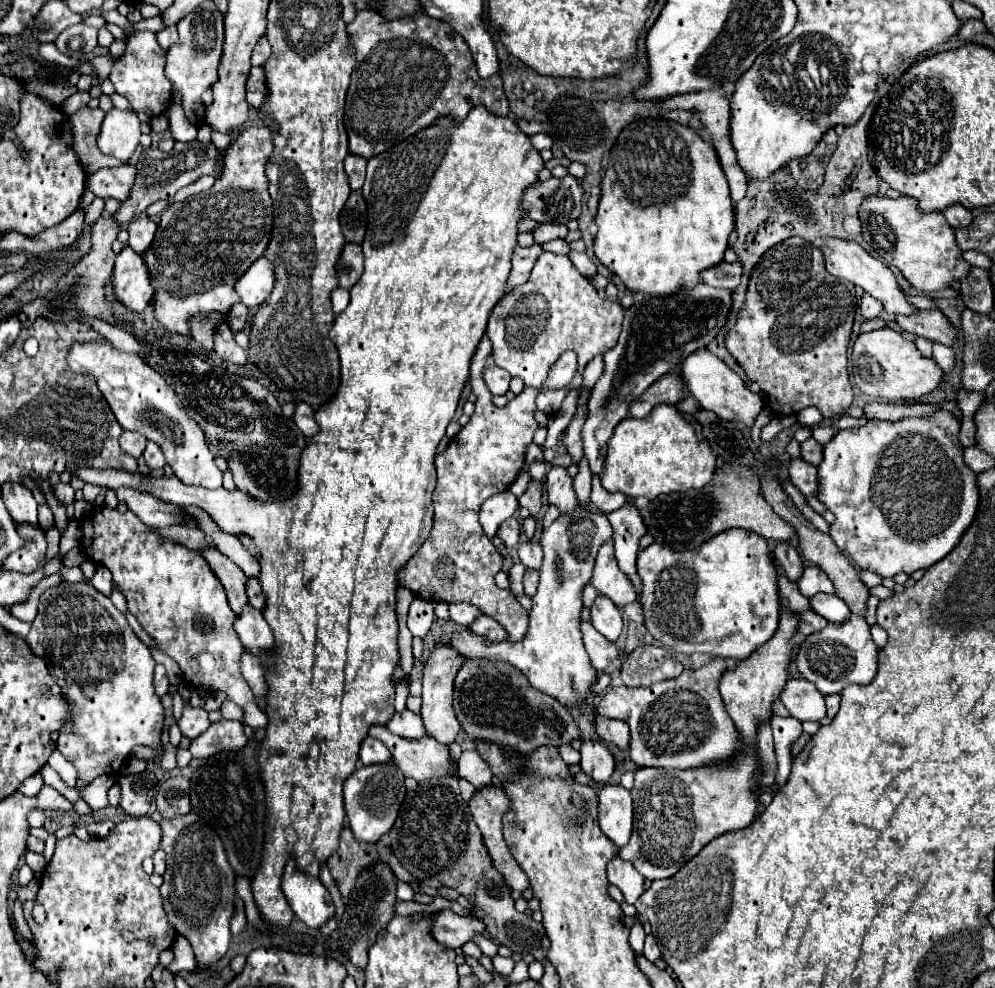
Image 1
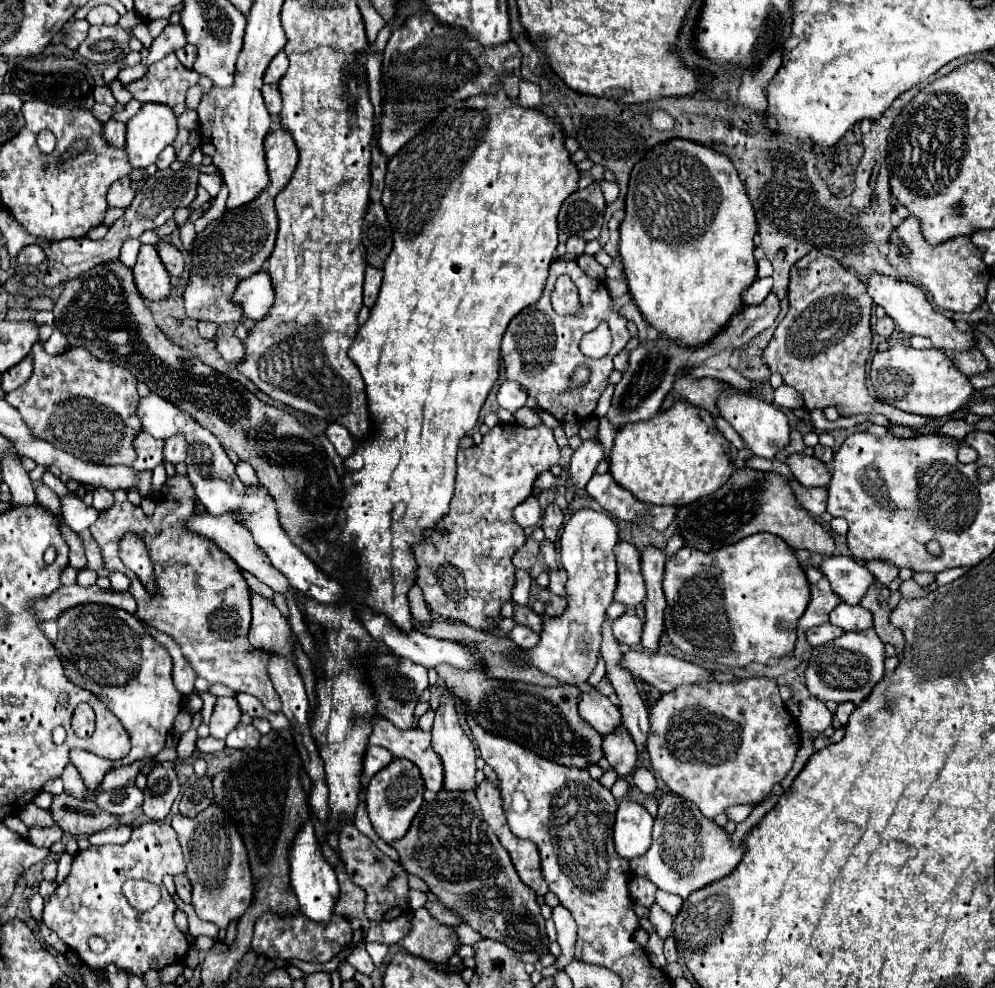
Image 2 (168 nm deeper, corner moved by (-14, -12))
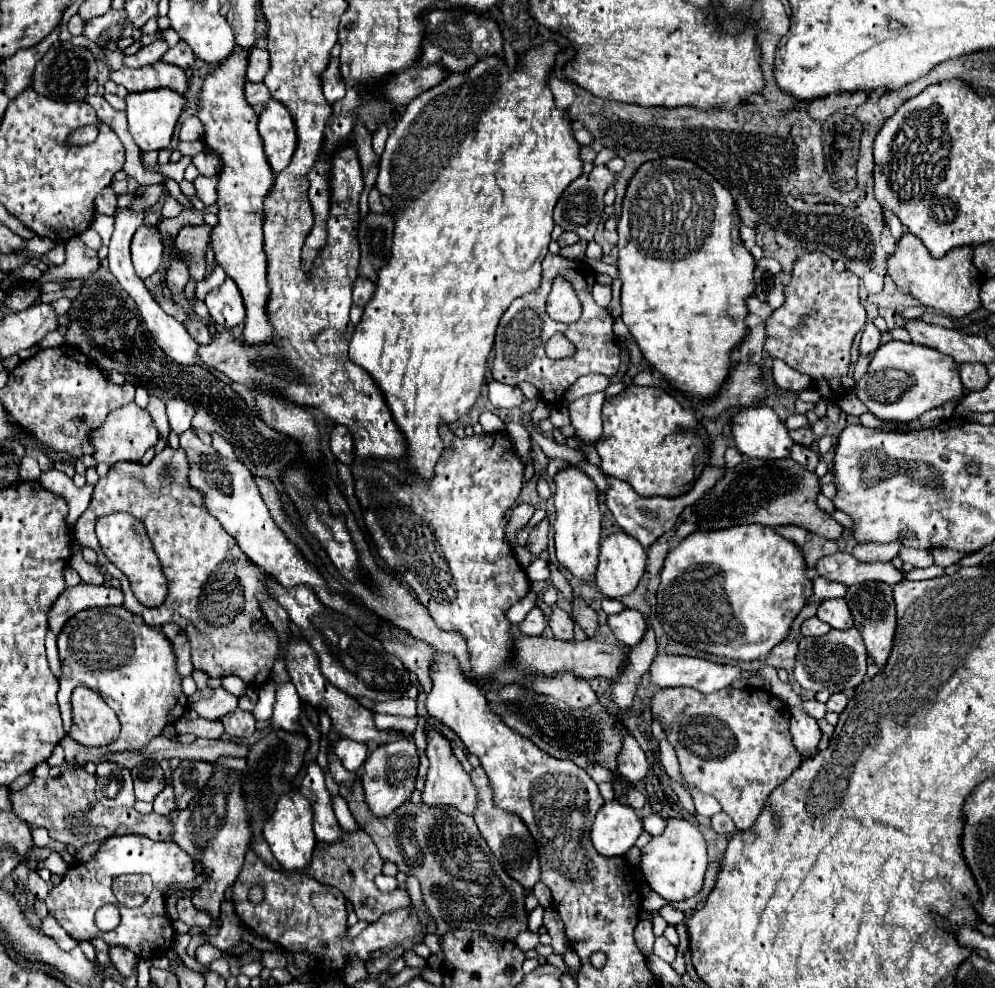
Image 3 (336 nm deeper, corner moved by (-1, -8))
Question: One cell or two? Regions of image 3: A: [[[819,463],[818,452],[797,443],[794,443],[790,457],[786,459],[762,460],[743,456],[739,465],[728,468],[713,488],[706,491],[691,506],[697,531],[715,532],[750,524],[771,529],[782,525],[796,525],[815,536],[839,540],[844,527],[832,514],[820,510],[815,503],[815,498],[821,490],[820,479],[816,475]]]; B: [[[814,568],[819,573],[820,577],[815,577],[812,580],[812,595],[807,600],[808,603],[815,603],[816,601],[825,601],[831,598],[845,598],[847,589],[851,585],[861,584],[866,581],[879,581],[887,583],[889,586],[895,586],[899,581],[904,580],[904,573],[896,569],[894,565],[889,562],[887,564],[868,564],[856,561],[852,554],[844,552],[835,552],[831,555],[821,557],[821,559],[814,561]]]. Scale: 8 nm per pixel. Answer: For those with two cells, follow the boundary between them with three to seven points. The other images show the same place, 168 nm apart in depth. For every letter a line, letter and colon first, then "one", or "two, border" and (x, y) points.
A: two, border (789, 458), (808, 471), (815, 472)
B: two, border (820, 577), (839, 582), (847, 588)

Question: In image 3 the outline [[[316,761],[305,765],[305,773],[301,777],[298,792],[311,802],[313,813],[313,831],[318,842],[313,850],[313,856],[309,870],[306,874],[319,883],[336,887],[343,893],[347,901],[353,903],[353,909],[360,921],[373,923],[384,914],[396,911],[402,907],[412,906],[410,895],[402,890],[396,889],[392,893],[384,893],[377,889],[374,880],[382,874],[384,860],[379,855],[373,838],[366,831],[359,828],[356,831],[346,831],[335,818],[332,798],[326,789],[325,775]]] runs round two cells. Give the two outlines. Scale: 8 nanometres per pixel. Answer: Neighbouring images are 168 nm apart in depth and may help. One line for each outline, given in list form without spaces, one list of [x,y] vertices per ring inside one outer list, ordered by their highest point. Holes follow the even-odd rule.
[[[316,761],[305,765],[298,792],[311,802],[313,813],[313,831],[318,842],[338,841],[342,827],[335,818],[332,798],[326,789],[325,775]]]
[[[359,827],[356,831],[346,831],[345,828],[342,828],[342,834],[338,841],[316,843],[311,865],[306,874],[319,883],[339,889],[345,899],[353,903],[354,912],[359,920],[367,921],[369,924],[391,911],[412,906],[410,895],[402,889],[397,888],[392,893],[384,893],[377,889],[374,880],[377,875],[382,874],[383,863],[384,860],[379,855],[373,838],[366,831]]]

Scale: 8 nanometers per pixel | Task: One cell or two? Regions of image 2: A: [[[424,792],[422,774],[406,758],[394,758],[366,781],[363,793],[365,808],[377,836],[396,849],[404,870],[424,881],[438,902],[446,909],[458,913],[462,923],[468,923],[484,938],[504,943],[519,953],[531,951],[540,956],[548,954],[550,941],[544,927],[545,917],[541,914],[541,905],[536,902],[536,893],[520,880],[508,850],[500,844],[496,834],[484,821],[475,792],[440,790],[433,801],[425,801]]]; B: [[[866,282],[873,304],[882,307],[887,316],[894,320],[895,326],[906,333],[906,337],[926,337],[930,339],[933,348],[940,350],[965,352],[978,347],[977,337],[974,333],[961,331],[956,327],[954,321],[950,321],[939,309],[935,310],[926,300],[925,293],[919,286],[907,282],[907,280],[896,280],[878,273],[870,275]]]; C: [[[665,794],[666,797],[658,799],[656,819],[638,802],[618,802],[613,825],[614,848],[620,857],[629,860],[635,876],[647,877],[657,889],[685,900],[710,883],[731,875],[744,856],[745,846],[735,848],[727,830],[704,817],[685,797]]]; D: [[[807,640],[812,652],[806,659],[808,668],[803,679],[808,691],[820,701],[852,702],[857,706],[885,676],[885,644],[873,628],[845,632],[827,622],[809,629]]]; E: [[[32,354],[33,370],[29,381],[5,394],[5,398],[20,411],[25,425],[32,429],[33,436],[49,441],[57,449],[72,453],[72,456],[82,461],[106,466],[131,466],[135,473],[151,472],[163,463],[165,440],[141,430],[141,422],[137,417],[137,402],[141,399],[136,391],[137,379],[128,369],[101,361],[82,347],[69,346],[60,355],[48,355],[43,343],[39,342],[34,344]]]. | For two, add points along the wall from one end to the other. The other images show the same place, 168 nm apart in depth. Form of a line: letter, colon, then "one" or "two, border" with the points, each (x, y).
A: two, border (425, 801), (415, 813), (407, 831), (398, 840), (393, 840), (390, 843)
B: one
C: two, border (655, 819), (652, 825), (651, 843), (647, 851), (629, 860)
D: two, border (845, 632), (827, 643), (812, 648)
E: two, border (141, 430), (132, 439), (135, 458), (131, 465)

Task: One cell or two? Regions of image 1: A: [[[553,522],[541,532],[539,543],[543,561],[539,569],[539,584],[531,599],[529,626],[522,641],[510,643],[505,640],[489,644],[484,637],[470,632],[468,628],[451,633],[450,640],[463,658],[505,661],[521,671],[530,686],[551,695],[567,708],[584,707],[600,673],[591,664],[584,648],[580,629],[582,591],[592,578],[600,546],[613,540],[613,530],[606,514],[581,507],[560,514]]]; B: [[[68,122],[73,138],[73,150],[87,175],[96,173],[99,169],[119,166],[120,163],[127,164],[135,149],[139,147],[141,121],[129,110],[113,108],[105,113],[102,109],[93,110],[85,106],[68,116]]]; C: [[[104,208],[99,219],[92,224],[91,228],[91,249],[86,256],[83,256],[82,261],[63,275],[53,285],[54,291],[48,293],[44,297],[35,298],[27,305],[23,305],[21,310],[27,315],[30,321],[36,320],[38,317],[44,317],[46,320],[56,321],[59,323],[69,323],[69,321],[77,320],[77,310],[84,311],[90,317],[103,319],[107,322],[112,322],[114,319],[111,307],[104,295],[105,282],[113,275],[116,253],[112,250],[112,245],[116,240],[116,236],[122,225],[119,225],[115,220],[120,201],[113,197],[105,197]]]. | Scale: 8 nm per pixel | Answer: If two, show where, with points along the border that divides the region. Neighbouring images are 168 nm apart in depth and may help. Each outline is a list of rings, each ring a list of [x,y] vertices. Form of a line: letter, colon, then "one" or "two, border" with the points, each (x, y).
A: one
B: two, border (106, 113), (96, 135), (96, 145), (103, 154), (113, 156), (120, 162)
C: one

